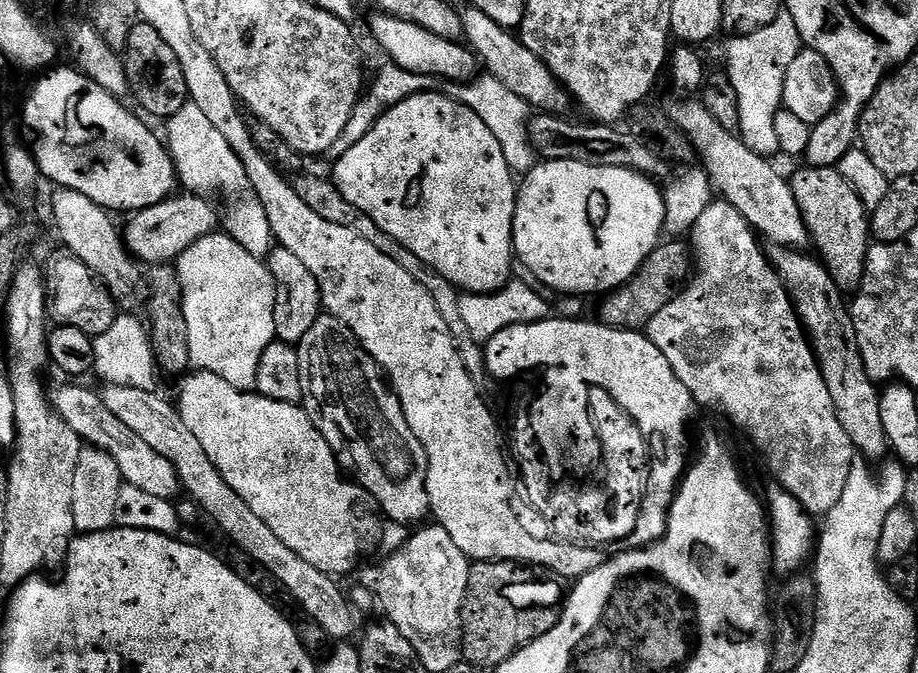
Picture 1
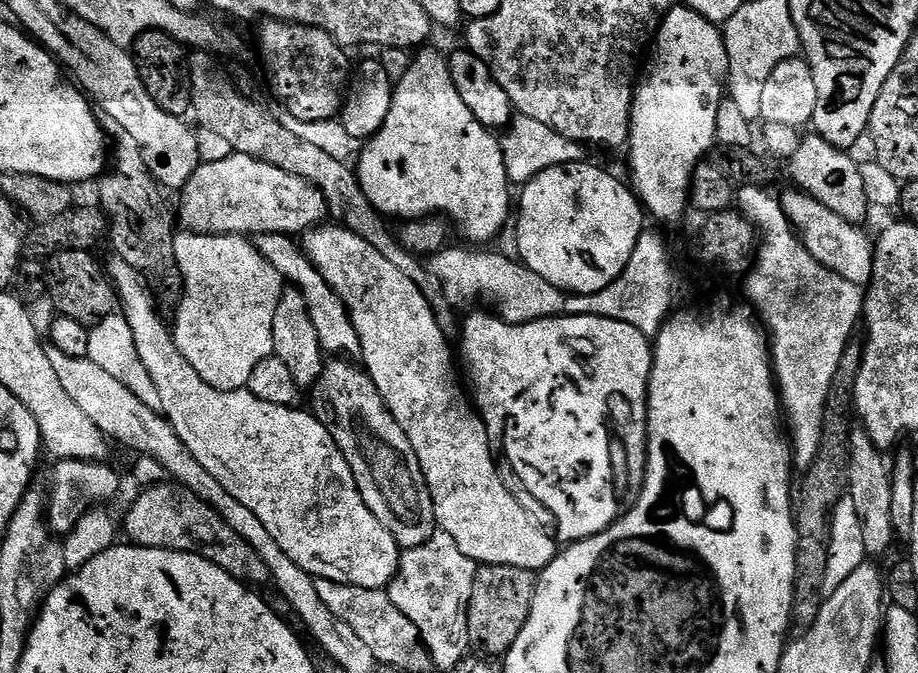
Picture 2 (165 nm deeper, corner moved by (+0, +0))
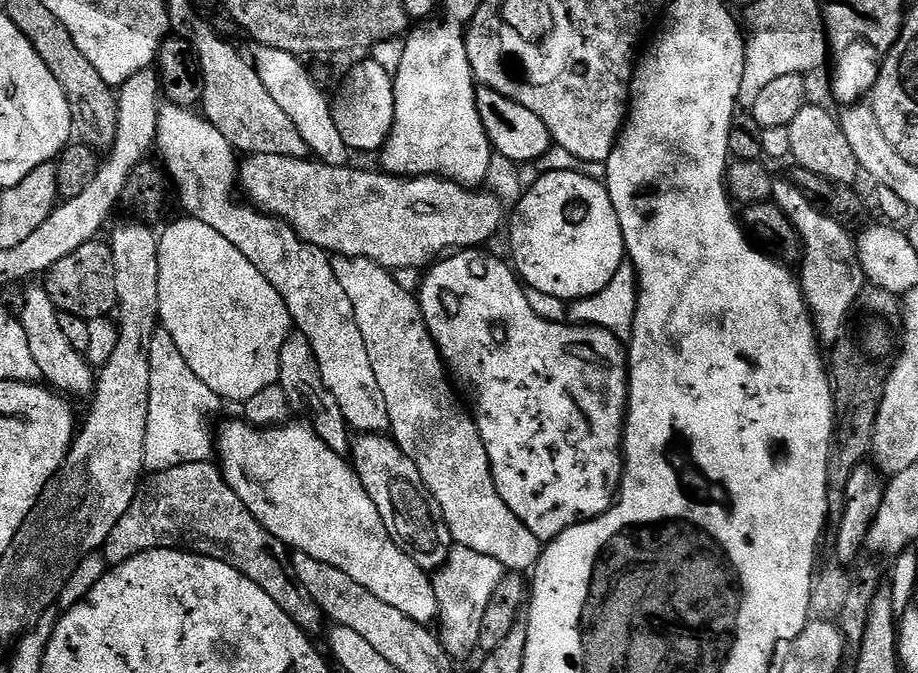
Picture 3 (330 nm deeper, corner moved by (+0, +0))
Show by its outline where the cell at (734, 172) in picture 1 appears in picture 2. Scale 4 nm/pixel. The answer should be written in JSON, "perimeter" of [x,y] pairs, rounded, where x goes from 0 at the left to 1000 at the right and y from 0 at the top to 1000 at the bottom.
{"perimeter":[[[870,282],[862,284],[849,293],[850,305],[878,371],[882,371],[882,377],[887,377],[887,383],[895,389],[900,401],[908,401],[908,407],[922,413],[922,419],[944,425],[950,416],[951,352],[946,352],[940,345],[940,337],[913,324],[908,312],[900,312],[900,306],[895,306],[895,300],[891,300],[886,291],[877,291]]]}

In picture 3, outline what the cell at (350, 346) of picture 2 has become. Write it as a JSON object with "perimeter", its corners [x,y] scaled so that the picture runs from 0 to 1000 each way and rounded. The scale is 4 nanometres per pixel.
{"perimeter":[[[179,158],[170,168],[170,211],[169,218],[174,220],[174,232],[179,236],[176,239],[178,248],[181,251],[182,266],[185,269],[186,278],[192,278],[192,285],[196,290],[196,303],[202,309],[204,319],[216,330],[224,330],[224,336],[229,336],[229,342],[242,348],[242,354],[246,354],[246,360],[251,360],[251,366],[255,366],[263,374],[276,395],[282,401],[290,413],[290,419],[294,419],[294,425],[298,425],[298,431],[303,431],[303,437],[307,443],[307,449],[312,449],[312,461],[316,467],[321,489],[337,505],[337,511],[341,520],[341,529],[345,535],[346,550],[350,553],[351,568],[354,569],[355,579],[363,587],[363,591],[371,605],[371,612],[375,617],[375,624],[380,637],[387,639],[392,645],[418,645],[424,640],[423,617],[418,608],[414,591],[414,581],[412,579],[412,562],[407,562],[407,550],[403,544],[403,526],[399,520],[399,508],[394,502],[394,490],[390,490],[390,478],[386,467],[385,455],[377,440],[377,434],[373,429],[373,422],[368,419],[367,410],[363,404],[362,386],[358,379],[351,373],[349,367],[342,366],[340,361],[334,361],[324,348],[318,337],[309,331],[308,327],[302,327],[300,321],[293,321],[283,314],[282,309],[276,306],[273,302],[265,300],[260,303],[257,299],[257,285],[259,291],[259,227],[254,220],[251,211],[246,211],[246,205],[242,205],[242,199],[228,181],[223,178],[221,171],[215,169],[212,165],[204,160],[193,160],[191,158]]]}

